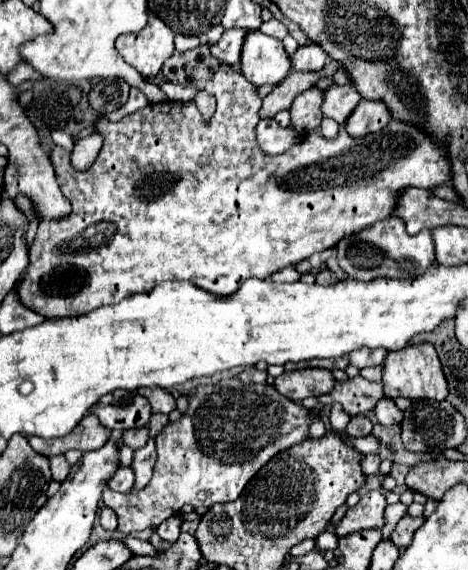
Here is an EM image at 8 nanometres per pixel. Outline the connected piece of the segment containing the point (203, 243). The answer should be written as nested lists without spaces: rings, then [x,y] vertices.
[[[222,64],[207,82],[204,90],[217,99],[217,109],[215,109],[211,121],[203,121],[201,113],[197,111],[197,107],[193,103],[179,103],[179,101],[177,103],[173,103],[173,101],[151,103],[151,105],[127,115],[125,119],[121,119],[117,123],[111,123],[111,121],[99,117],[95,123],[97,123],[97,131],[101,135],[105,135],[105,143],[103,143],[103,149],[99,151],[99,157],[95,159],[95,163],[87,171],[77,171],[71,165],[71,159],[69,159],[71,153],[67,149],[63,149],[59,145],[53,147],[51,163],[55,167],[59,187],[63,191],[63,195],[69,199],[73,209],[67,217],[61,217],[55,221],[49,221],[49,219],[39,221],[37,235],[33,239],[33,245],[29,247],[31,263],[17,285],[17,297],[27,309],[37,311],[45,319],[85,315],[87,311],[117,303],[117,301],[121,301],[129,295],[135,295],[135,293],[151,291],[157,283],[175,281],[175,279],[191,281],[197,287],[201,287],[213,295],[231,295],[233,291],[237,291],[241,287],[243,281],[247,281],[251,277],[269,279],[275,271],[281,271],[289,265],[297,265],[299,261],[311,257],[313,253],[321,253],[329,247],[335,247],[347,235],[355,235],[357,231],[363,231],[365,227],[373,225],[375,221],[389,217],[395,209],[395,203],[397,203],[395,197],[399,195],[401,189],[405,189],[409,185],[421,187],[421,189],[433,189],[433,187],[443,185],[451,179],[451,167],[445,157],[445,149],[439,143],[435,143],[433,139],[429,139],[429,135],[425,131],[419,131],[417,127],[407,125],[407,123],[399,123],[397,119],[393,119],[385,129],[381,129],[373,135],[361,137],[361,139],[351,139],[343,129],[339,131],[339,135],[335,139],[325,139],[317,133],[307,133],[303,143],[293,147],[293,151],[287,151],[281,155],[265,155],[261,151],[261,147],[257,147],[257,141],[253,139],[253,131],[259,121],[257,111],[261,107],[261,97],[257,93],[257,87],[253,87],[253,83],[249,83],[240,72],[233,70],[231,66]]]

